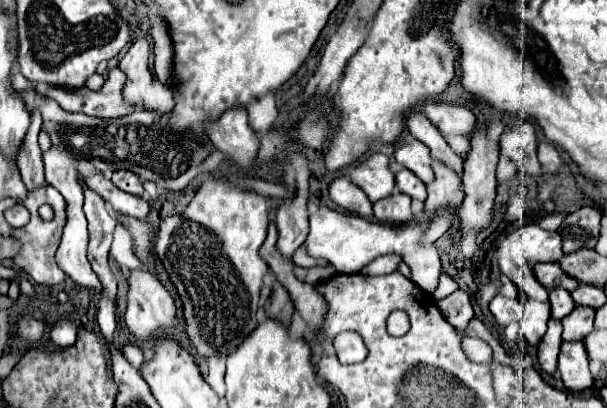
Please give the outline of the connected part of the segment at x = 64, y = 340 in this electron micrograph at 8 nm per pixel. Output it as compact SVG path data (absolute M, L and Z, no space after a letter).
M62 319L56 322L55 327L50 333L51 343L55 347L69 347L77 339L77 325L71 319Z

